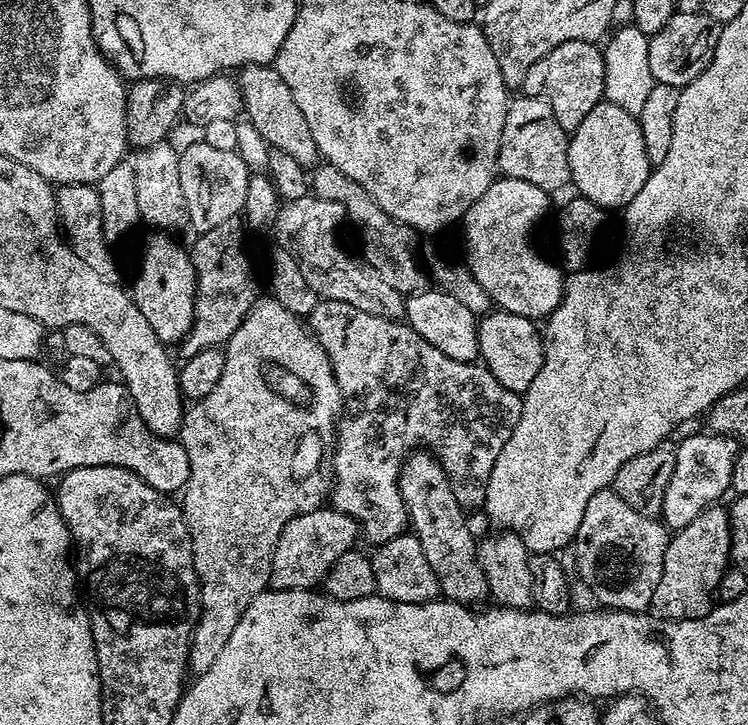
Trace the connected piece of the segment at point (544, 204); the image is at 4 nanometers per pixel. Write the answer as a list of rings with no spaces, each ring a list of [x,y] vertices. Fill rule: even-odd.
[[[497,178],[492,181],[490,190],[470,206],[462,221],[464,228],[464,256],[469,270],[478,278],[482,290],[490,294],[493,305],[497,309],[524,316],[533,322],[543,321],[560,304],[564,297],[566,276],[559,267],[555,268],[548,260],[543,260],[532,249],[532,227],[548,212],[549,193],[543,192],[538,186],[521,180]]]

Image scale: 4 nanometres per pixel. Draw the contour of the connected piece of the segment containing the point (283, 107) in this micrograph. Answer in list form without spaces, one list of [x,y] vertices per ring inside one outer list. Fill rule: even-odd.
[[[245,64],[238,72],[240,93],[244,95],[244,112],[252,123],[252,128],[265,140],[268,148],[277,148],[290,154],[297,160],[298,166],[309,170],[321,163],[318,142],[314,142],[314,134],[310,134],[310,125],[306,122],[302,110],[298,110],[298,102],[294,102],[294,94],[290,94],[290,86],[282,82],[282,74],[272,64]]]

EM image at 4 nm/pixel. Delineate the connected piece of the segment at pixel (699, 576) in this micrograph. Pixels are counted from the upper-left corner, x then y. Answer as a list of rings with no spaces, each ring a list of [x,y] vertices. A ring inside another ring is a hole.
[[[713,506],[707,508],[694,522],[679,529],[669,539],[666,546],[666,558],[662,562],[662,578],[658,578],[658,586],[654,590],[651,604],[664,606],[662,614],[676,614],[680,604],[674,604],[674,600],[680,602],[678,596],[684,596],[684,586],[714,586],[719,589],[722,584],[724,571],[730,568],[732,554],[732,525],[730,512],[727,507]],[[670,606],[670,608],[666,608]]]

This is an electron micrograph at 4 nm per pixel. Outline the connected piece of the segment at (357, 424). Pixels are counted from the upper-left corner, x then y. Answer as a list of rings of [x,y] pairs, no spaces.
[[[321,299],[314,306],[312,313],[306,318],[306,324],[314,333],[317,342],[322,346],[322,350],[326,350],[326,354],[330,358],[330,366],[334,370],[334,378],[340,387],[341,397],[346,401],[346,414],[339,417],[338,431],[334,436],[334,441],[336,440],[336,453],[333,456],[331,453],[330,456],[332,472],[336,475],[336,489],[334,486],[330,492],[331,507],[344,512],[349,518],[355,520],[363,539],[365,536],[372,543],[372,546],[379,546],[390,542],[395,536],[405,535],[410,521],[408,518],[408,508],[404,505],[404,499],[400,493],[400,466],[402,457],[405,455],[404,448],[408,448],[407,450],[424,449],[436,457],[437,462],[442,466],[442,470],[450,482],[450,486],[454,490],[454,498],[458,498],[461,508],[465,510],[471,510],[471,508],[477,508],[477,510],[483,509],[484,490],[488,486],[490,470],[494,470],[494,462],[498,458],[498,454],[502,454],[502,446],[506,446],[510,434],[514,434],[514,426],[518,426],[520,415],[524,409],[521,393],[506,390],[506,386],[502,386],[502,382],[498,382],[498,378],[494,378],[492,371],[484,367],[483,363],[473,362],[467,364],[442,354],[442,350],[430,346],[430,342],[426,342],[426,338],[422,338],[422,334],[415,332],[406,322],[387,320],[386,318],[378,318],[374,314],[357,312],[354,306],[350,306],[341,300]]]

